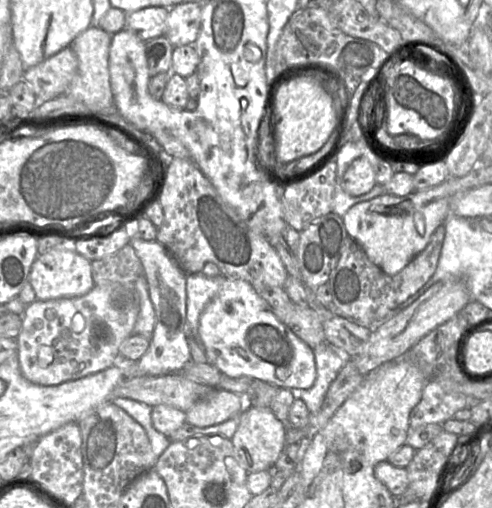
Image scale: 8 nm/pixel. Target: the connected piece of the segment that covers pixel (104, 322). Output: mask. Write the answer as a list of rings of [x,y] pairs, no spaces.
[[[131,281],[95,285],[87,294],[54,300],[35,300],[22,315],[22,327],[16,338],[22,375],[31,383],[42,386],[58,385],[105,370],[119,358],[123,341],[133,334],[139,313],[139,298]]]

